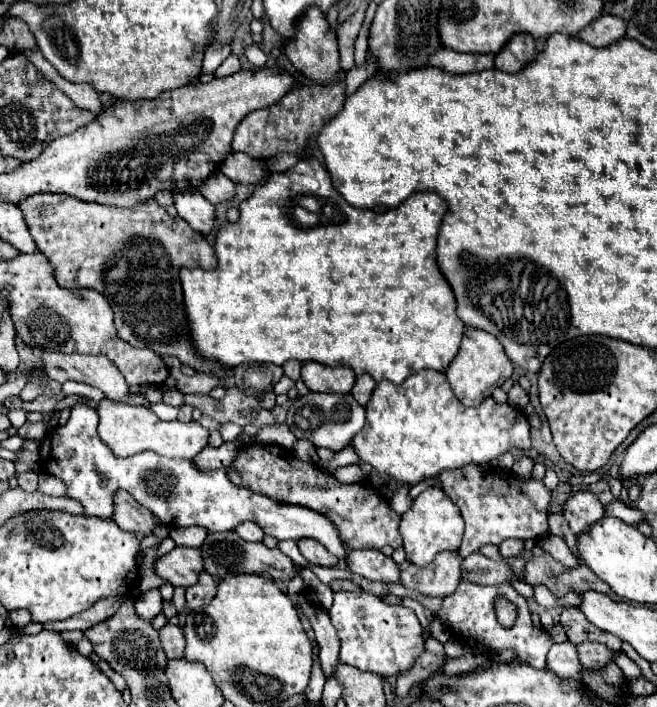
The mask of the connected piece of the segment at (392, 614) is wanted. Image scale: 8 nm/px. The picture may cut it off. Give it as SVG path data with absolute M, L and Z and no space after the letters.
M369 590L337 592L329 612L341 640L339 660L343 664L389 678L409 668L409 664L413 664L413 660L423 652L423 628L415 612L405 606L391 606Z

